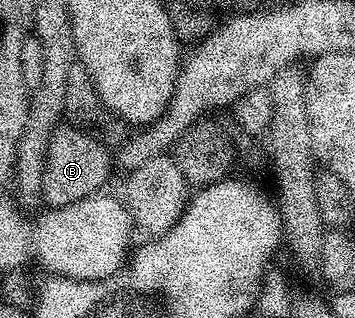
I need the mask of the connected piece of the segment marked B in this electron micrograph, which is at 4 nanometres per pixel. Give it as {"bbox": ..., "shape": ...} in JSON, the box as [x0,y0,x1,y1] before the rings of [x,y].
{"bbox":[41,124,113,207],"shape":[[[60,124],[59,128],[53,131],[53,139],[49,139],[47,157],[45,159],[45,171],[43,172],[43,187],[41,196],[47,200],[46,204],[51,207],[61,205],[72,205],[86,197],[94,197],[100,192],[99,189],[111,177],[111,161],[113,165],[113,153],[108,146],[102,145],[97,139],[85,135],[79,129],[70,124]]]}

